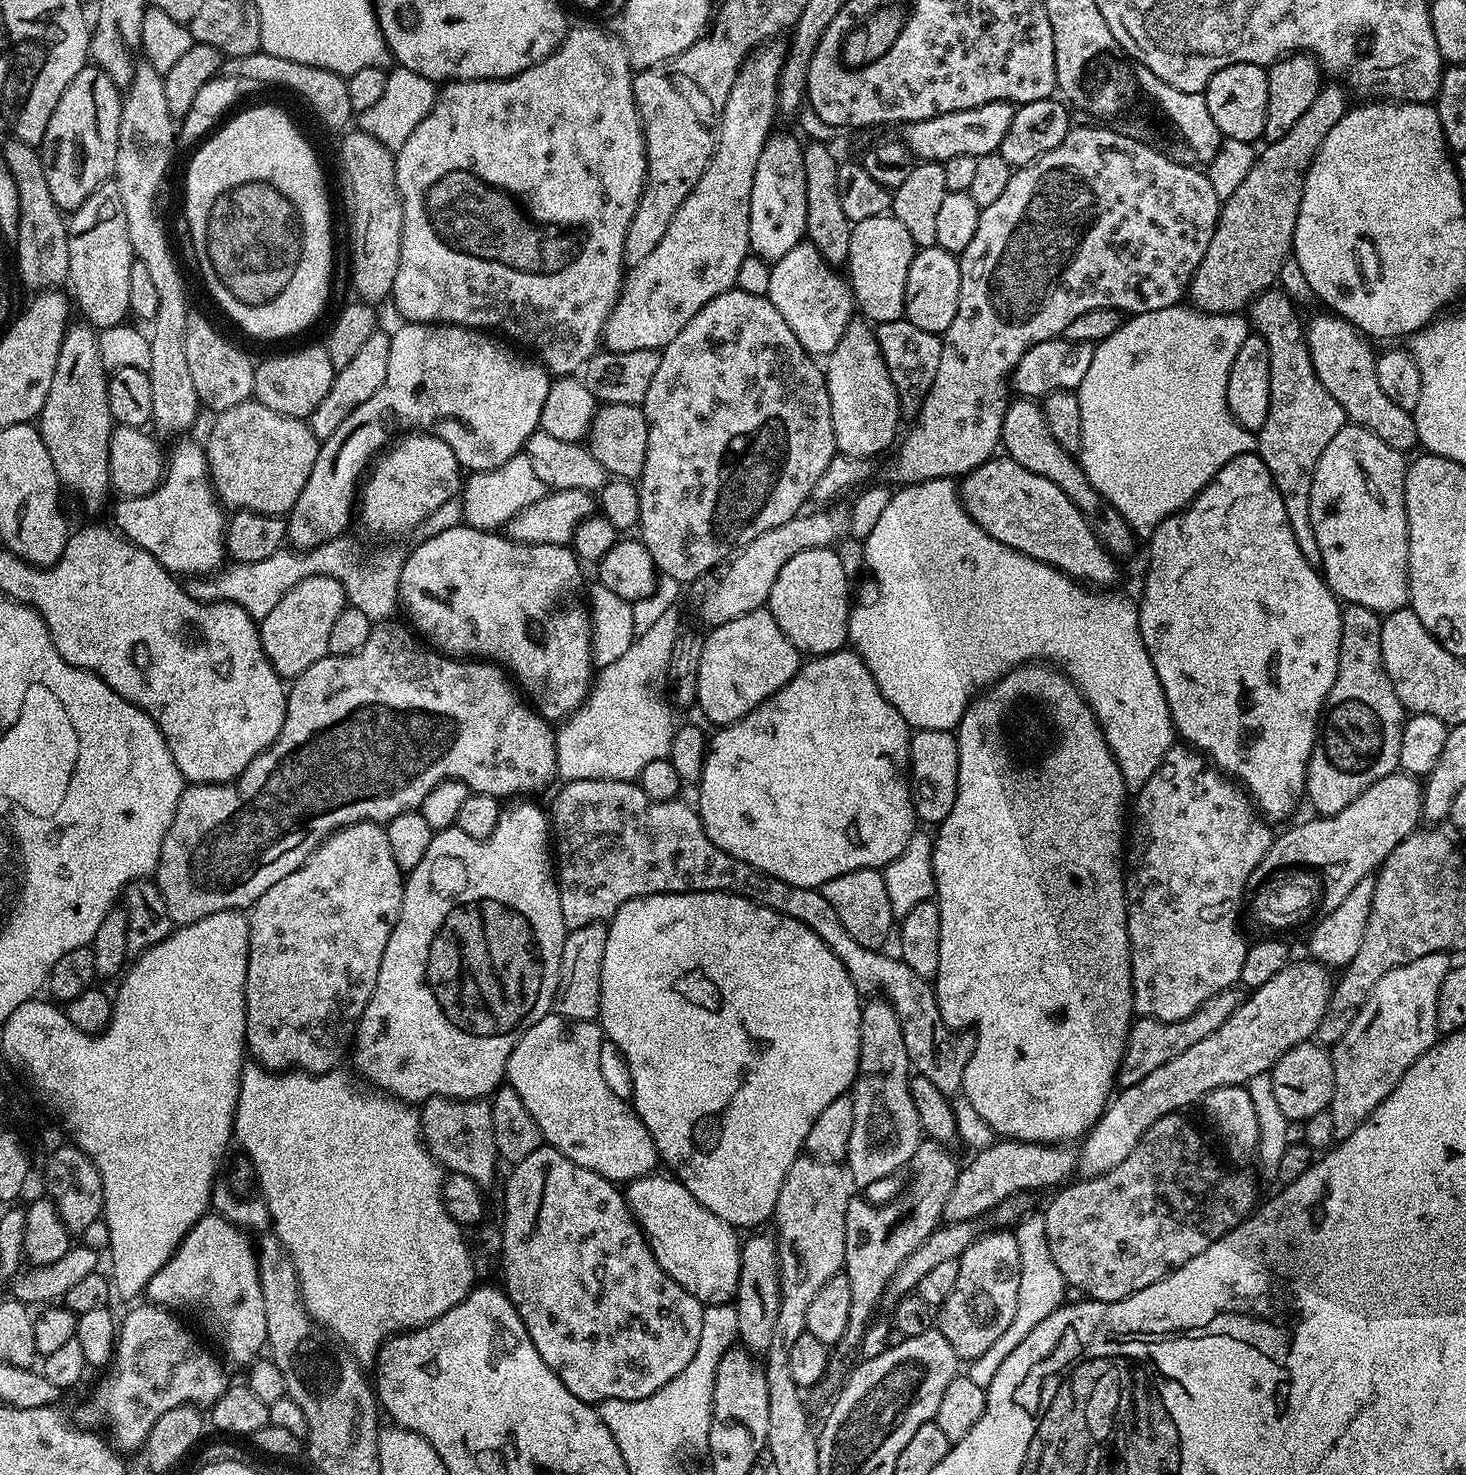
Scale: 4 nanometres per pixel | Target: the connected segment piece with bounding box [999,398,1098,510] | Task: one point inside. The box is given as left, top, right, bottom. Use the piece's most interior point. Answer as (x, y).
(1024, 432)

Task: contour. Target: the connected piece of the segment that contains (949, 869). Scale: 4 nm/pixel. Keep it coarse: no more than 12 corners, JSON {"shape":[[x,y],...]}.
{"shape":[[1064,676],[954,729],[949,1030],[993,1131],[1076,1135],[1132,1007],[1120,761]]}

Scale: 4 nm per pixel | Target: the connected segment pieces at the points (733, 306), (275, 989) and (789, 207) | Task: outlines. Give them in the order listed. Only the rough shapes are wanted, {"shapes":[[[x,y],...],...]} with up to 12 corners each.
{"shapes":[[[768,297],[706,302],[646,401],[639,527],[679,582],[712,552],[720,452],[826,380]],[[328,833],[251,905],[246,1048],[333,1071],[405,877]],[[769,137],[750,190],[749,249],[782,258],[807,233],[804,151]]]}

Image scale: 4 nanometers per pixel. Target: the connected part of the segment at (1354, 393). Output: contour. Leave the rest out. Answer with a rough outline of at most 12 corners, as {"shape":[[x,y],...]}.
{"shape":[[1335,314],[1306,324],[1322,386],[1351,423],[1407,453],[1416,422],[1378,386],[1369,337]]}

